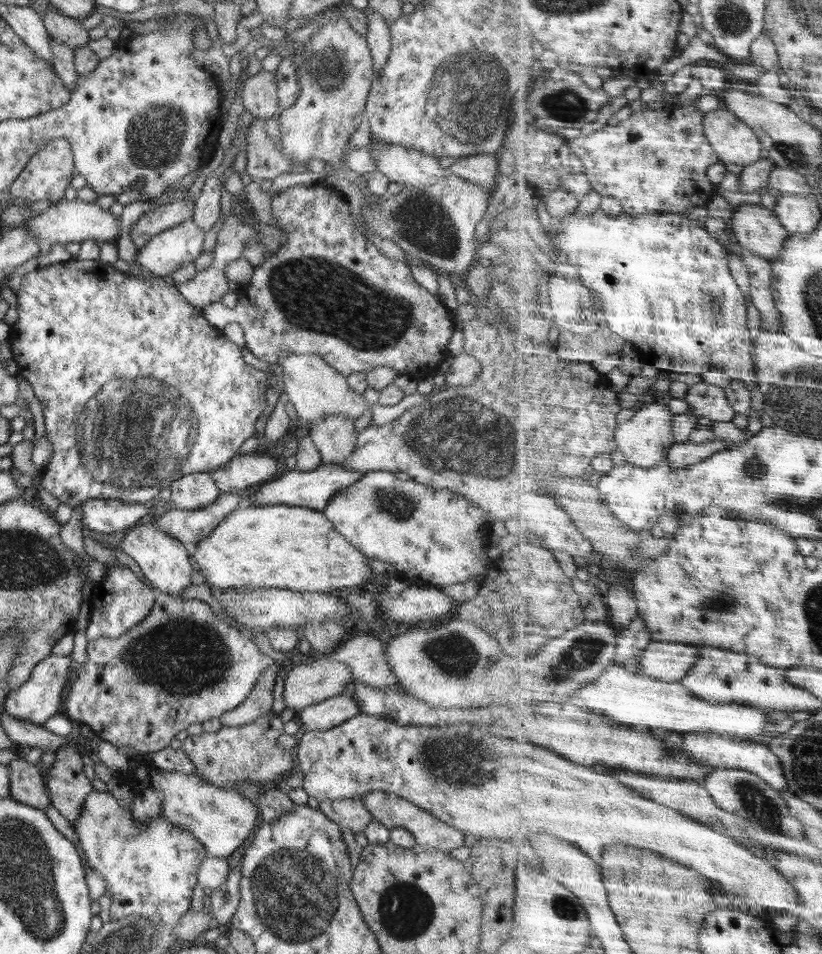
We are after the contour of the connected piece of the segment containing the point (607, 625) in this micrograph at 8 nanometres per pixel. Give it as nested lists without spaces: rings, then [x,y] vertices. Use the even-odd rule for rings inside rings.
[[[452,620],[440,628],[425,629],[411,627],[410,630],[390,638],[385,644],[386,659],[398,677],[403,692],[406,692],[432,707],[451,709],[482,708],[493,704],[508,705],[510,707],[526,705],[530,703],[544,703],[562,701],[570,702],[572,697],[578,694],[578,689],[592,684],[597,678],[606,673],[606,669],[619,663],[618,661],[618,637],[620,632],[609,622],[587,620],[581,626],[566,632],[560,638],[552,640],[542,651],[532,658],[510,658],[506,656],[498,642],[488,636],[480,626],[465,621]]]

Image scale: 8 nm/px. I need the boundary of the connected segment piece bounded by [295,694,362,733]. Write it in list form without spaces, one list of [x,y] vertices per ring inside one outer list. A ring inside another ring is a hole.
[[[338,695],[322,702],[307,706],[297,712],[300,717],[301,733],[304,731],[314,731],[329,729],[342,722],[346,722],[348,718],[354,718],[360,711],[360,705],[356,701],[356,697],[350,695]]]

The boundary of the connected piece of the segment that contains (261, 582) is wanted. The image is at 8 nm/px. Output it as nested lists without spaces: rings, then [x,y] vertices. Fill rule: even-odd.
[[[285,504],[270,505],[246,505],[239,506],[232,513],[228,514],[221,523],[216,525],[210,535],[196,543],[196,550],[190,554],[192,563],[196,562],[196,568],[204,574],[204,582],[211,588],[211,591],[219,591],[226,593],[229,591],[237,591],[238,593],[248,593],[249,591],[262,591],[263,589],[286,589],[296,592],[333,592],[342,593],[345,590],[352,589],[352,586],[358,586],[363,589],[366,583],[371,581],[372,568],[368,566],[368,558],[362,552],[356,550],[340,532],[338,532],[332,522],[326,518],[323,511],[314,510],[306,507],[299,507]]]

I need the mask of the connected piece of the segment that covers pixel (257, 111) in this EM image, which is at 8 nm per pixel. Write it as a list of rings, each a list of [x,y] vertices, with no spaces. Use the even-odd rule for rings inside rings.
[[[265,69],[248,76],[242,91],[242,102],[253,118],[266,120],[280,114],[275,74]]]

